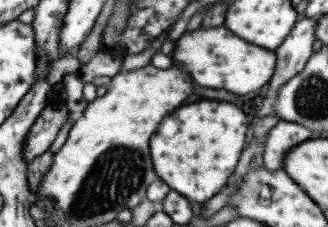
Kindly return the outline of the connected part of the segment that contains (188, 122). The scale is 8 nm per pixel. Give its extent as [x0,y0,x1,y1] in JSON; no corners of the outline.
[150,101,247,203]

